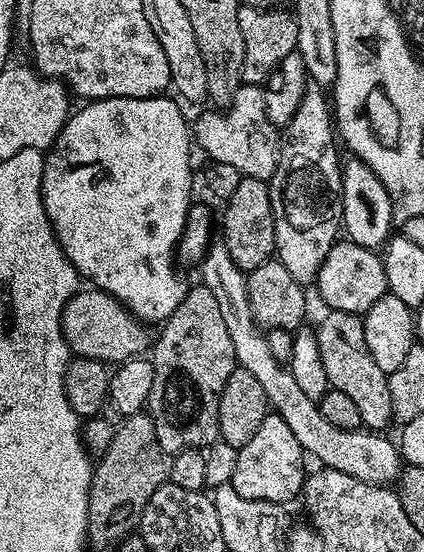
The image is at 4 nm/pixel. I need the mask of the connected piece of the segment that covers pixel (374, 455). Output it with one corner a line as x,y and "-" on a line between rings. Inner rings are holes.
216,240
211,243
205,257
199,263
198,270
200,270
200,282
217,299
222,318
225,319
226,330
229,330
230,340
234,344
237,365
249,370
250,374
253,374
254,378
258,379
259,384
262,385
262,390
266,390
266,398
271,411
275,415
280,416
282,422
286,422
286,426
290,426
290,431
294,434
294,438
298,438
298,446
302,446
302,450
311,459
313,456
317,460
315,462
317,465
333,468
334,470
342,470
344,474
350,474
362,482
383,484
385,486
391,485
400,475
402,469
401,449
395,443
392,445
384,437
384,434
379,431
330,426
330,422
326,422
326,418
322,418
317,401
306,398
305,391
299,386
297,377
281,361
276,360
274,354
270,354
267,335
261,330
259,324
253,318
253,311
250,310
247,275
241,271
233,258
230,257
230,252
226,250
223,241

